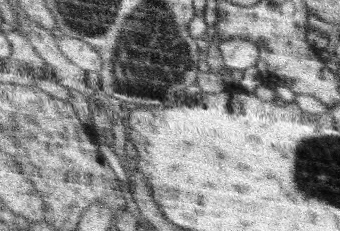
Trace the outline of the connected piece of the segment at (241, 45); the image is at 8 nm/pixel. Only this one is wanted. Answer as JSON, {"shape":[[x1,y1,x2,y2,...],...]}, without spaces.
{"shape":[[235,37,231,41,220,41,222,55,225,64,231,70,247,70,256,66,261,61,259,46,251,40]]}

